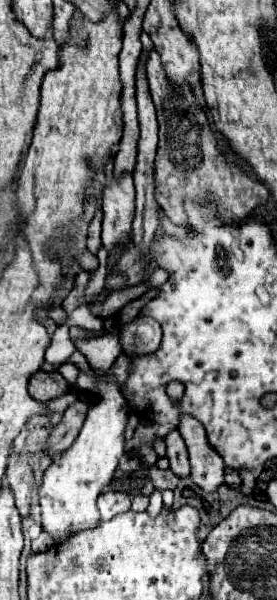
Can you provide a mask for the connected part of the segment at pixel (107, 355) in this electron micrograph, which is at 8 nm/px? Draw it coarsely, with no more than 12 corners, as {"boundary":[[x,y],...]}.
{"boundary":[[116,333],[78,339],[76,347],[98,373],[122,353]]}

